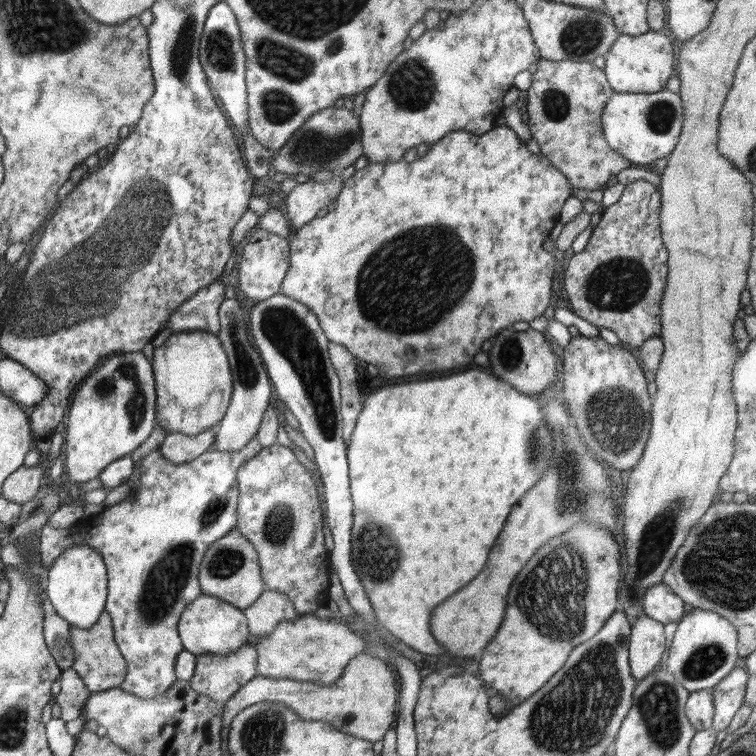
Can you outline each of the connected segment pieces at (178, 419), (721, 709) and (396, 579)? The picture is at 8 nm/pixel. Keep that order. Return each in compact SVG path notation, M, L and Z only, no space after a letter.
M182 330L179 333L172 333L161 346L154 348L153 351L151 364L157 394L156 423L167 434L181 432L188 436L196 436L209 428L218 427L230 404L233 380L226 351L217 335L200 330Z
M743 664L737 665L726 678L711 689L714 701L712 729L719 733L728 729L742 706L749 673Z
M470 370L470 372L464 372L464 374L454 374L454 376L448 376L448 378L442 378L442 380L424 380L424 382L410 382L410 384L396 384L396 386L388 386L388 388L382 388L374 394L370 394L366 400L364 400L364 408L362 407L361 413L358 415L351 439L347 444L347 461L349 462L349 479L351 484L351 498L354 500L354 526L352 526L352 566L364 586L364 590L368 592L368 598L370 598L370 592L372 592L372 608L374 608L374 614L378 618L378 622L388 630L392 632L396 638L400 638L404 644L410 646L414 650L421 652L422 654L444 654L446 648L444 648L437 640L434 640L434 636L430 634L430 616L432 616L432 610L430 608L436 608L442 600L446 600L448 596L452 596L454 592L458 592L462 586L466 586L486 564L488 560L488 554L490 554L490 548L494 546L498 534L500 534L500 528L504 526L508 514L510 514L510 508L542 478L542 474L546 472L546 468L550 466L550 460L552 460L552 432L548 430L546 422L544 422L544 411L541 404L536 397L531 395L522 394L518 390L514 390L508 382L502 382L498 380L498 377L486 372L480 372L480 370Z

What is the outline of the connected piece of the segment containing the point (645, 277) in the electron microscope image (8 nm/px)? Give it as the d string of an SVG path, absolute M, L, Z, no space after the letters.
M643 179L636 180L626 185L618 202L602 209L600 222L594 227L594 232L592 233L589 242L587 242L586 248L584 248L582 252L573 254L572 259L568 264L568 268L566 268L566 272L564 272L564 286L568 293L568 300L570 301L570 304L572 304L572 312L580 316L580 318L588 320L590 324L593 324L598 328L604 327L608 330L612 330L612 332L617 334L617 337L621 340L622 344L628 348L642 346L647 338L658 337L661 333L661 304L664 290L666 290L668 253L661 238L660 211L661 194L659 193L657 186Z

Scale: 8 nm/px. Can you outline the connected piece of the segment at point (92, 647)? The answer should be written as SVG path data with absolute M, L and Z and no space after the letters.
M104 611L99 619L86 629L71 626L71 645L74 649L75 661L71 666L90 693L119 687L125 679L127 664L114 638L113 624L108 611Z

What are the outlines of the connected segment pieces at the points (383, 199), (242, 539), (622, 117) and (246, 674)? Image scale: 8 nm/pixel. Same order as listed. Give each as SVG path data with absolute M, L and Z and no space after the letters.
M497 125L481 135L464 130L451 130L436 144L432 144L423 157L417 157L412 162L404 159L386 164L369 162L366 167L356 170L354 175L344 181L342 190L334 202L334 210L323 217L313 218L288 235L290 268L280 285L279 294L304 304L308 311L318 317L319 325L329 342L341 344L355 358L374 364L380 370L380 376L384 378L432 374L432 370L446 372L460 366L468 366L484 340L493 340L502 329L510 328L514 322L529 323L551 306L552 276L556 270L556 258L542 246L559 220L565 200L572 195L571 189L572 186L564 174L545 156L538 157L530 153L526 142L508 125Z
M236 528L208 547L200 564L199 583L201 594L224 599L241 611L254 604L266 590L258 553L254 545Z
M667 88L652 94L616 92L604 105L601 123L607 143L633 165L652 164L660 158L668 158L678 144L684 120L681 96Z
M252 642L228 656L198 654L191 683L192 690L208 695L214 702L225 703L240 686L257 675L257 652Z

